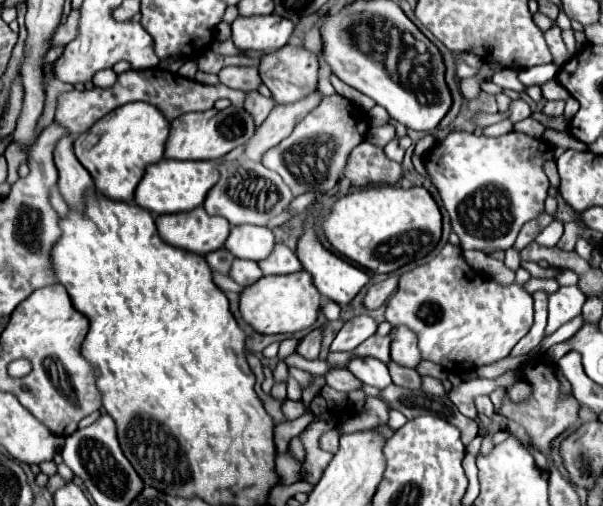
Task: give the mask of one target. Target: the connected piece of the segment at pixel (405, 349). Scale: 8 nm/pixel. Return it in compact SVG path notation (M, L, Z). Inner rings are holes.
M395 326L395 336L391 340L391 358L401 364L415 368L421 360L417 348L417 336L407 326Z

